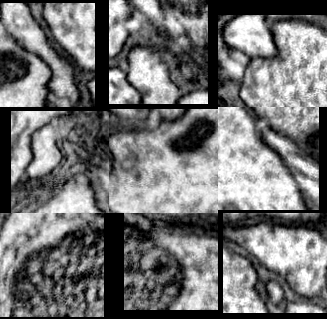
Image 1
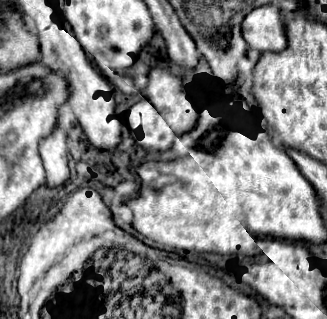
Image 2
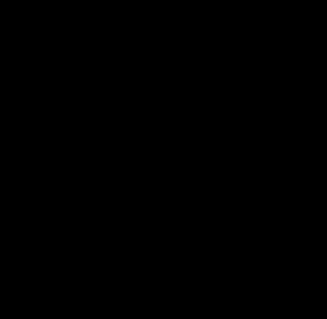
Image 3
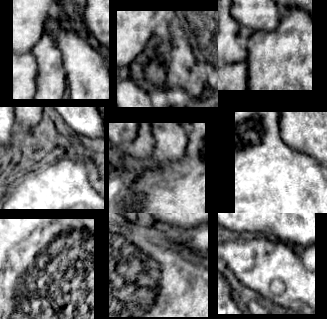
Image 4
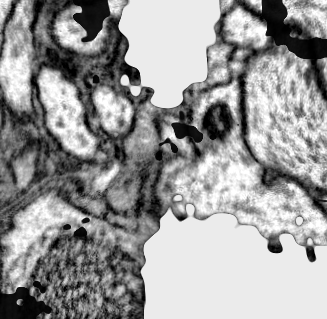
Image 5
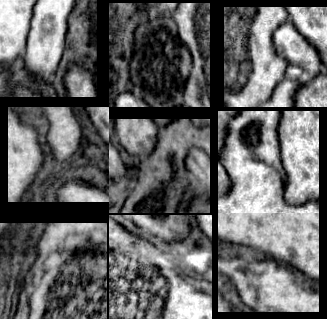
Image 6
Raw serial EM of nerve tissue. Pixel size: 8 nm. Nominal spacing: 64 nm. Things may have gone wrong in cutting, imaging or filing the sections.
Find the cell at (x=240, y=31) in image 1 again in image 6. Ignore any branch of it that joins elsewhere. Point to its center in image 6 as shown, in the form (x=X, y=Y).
(x=298, y=51)

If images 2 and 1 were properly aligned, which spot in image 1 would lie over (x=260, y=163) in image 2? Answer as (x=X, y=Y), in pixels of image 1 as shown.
(x=247, y=154)

